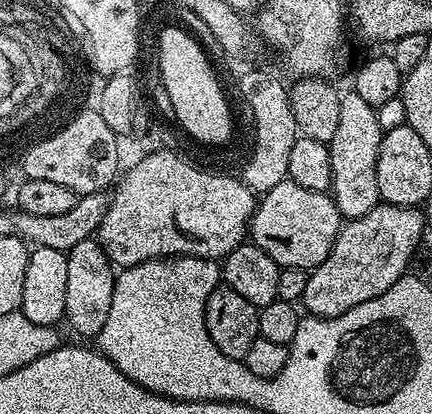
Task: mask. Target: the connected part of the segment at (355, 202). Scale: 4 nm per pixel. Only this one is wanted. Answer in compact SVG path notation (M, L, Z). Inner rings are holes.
M347 90L340 95L341 110L337 121L337 130L333 134L329 145L331 150L331 161L333 162L333 182L331 183L330 195L333 197L340 217L344 221L361 218L361 214L369 214L381 203L379 191L377 190L377 154L381 150L381 138L384 130L377 123L375 108L369 106L369 102L362 100L353 90Z

